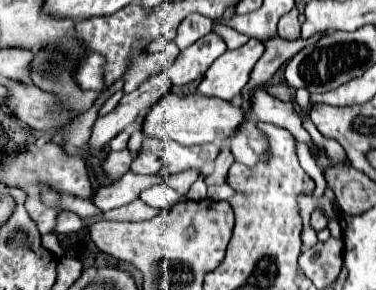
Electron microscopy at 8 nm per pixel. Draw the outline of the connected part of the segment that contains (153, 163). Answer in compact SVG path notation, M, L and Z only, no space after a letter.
M142 150L136 156L136 160L132 162L132 170L136 174L158 174L162 170L162 166L164 166L162 160L156 154L148 152L148 150Z

